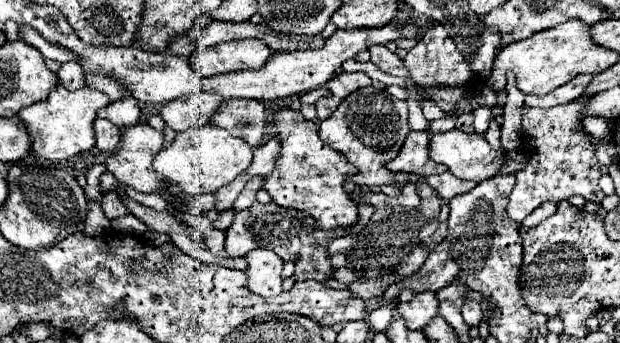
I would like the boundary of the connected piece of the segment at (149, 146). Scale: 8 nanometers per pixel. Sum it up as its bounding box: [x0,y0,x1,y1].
[106,124,166,194]

